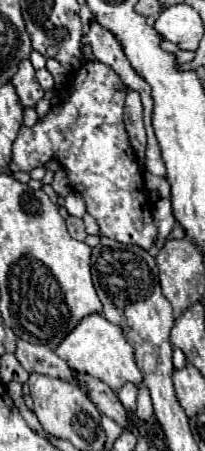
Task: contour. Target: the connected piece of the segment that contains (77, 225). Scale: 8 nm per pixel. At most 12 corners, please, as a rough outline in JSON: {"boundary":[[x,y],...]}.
{"boundary":[[67,218],[67,230],[75,240],[85,240],[87,232],[81,218]]}

